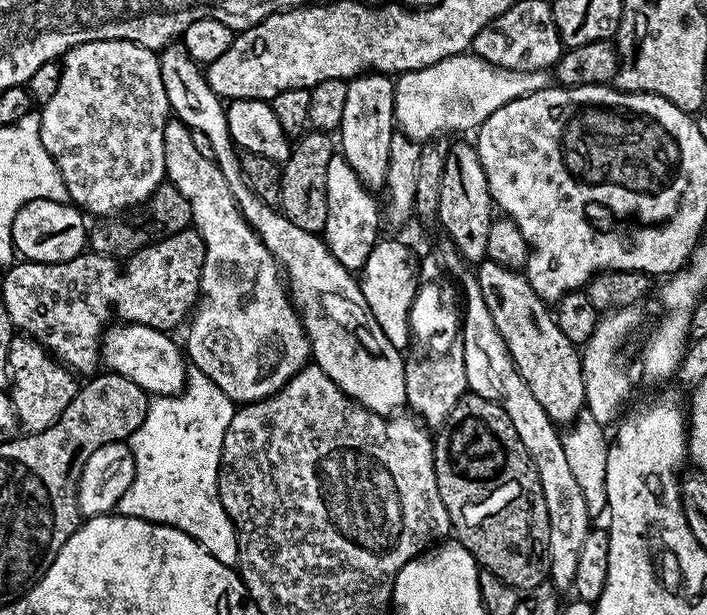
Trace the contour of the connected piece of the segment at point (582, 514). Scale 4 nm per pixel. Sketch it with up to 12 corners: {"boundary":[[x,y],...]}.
{"boundary":[[475,278],[464,284],[469,389],[506,410],[538,470],[550,580],[571,589],[590,530],[557,425],[518,374]]}

